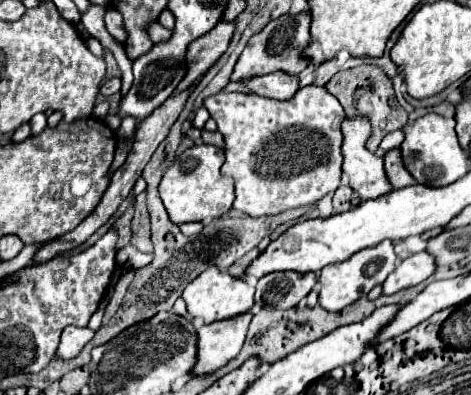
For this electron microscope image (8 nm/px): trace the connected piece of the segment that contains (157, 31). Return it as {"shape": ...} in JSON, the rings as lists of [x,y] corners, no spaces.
{"shape":[[[155,22],[155,24],[151,24],[151,26],[149,26],[149,36],[151,36],[151,40],[153,40],[153,43],[155,44],[165,42],[169,40],[171,30],[163,28],[159,22]]]}

